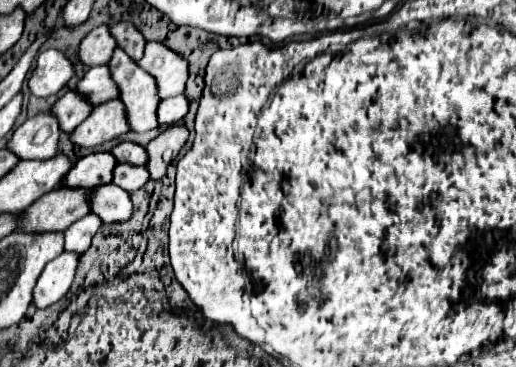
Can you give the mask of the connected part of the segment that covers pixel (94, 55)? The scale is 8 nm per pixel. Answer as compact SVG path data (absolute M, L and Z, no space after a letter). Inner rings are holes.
M100 25L92 29L80 43L78 47L78 61L86 67L96 67L96 65L106 65L112 57L112 51L116 47L114 37L110 35L106 25Z

